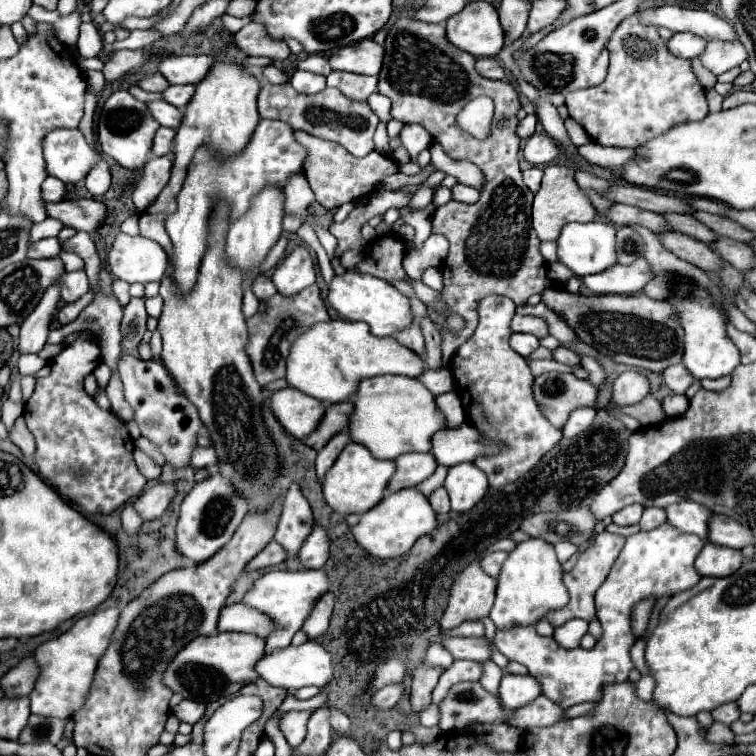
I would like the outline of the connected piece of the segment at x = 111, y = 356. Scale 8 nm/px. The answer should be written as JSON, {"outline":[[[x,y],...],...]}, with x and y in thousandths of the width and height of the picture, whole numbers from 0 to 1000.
{"outline":[[[127,386],[124,397],[106,413],[106,418],[87,431],[63,439],[63,455],[79,455],[93,442],[106,437],[124,437],[135,444],[135,479],[146,484],[148,492],[156,492],[156,479],[161,460],[156,458],[156,431],[161,421],[161,405],[148,386]]]}

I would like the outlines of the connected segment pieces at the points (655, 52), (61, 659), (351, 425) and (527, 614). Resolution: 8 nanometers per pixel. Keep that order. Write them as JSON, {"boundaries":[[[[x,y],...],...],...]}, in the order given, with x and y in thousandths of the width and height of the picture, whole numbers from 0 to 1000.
{"boundaries":[[[[831,21],[810,45],[804,56],[807,90],[802,106],[788,116],[762,119],[749,124],[749,140],[754,156],[759,156],[775,177],[794,193],[849,193],[862,183],[870,183],[902,161],[929,159],[937,151],[931,114],[915,95],[915,82],[886,71],[881,53],[873,50],[868,37],[849,34],[839,21]]],[[[159,804],[130,807],[108,815],[87,839],[63,847],[48,857],[42,870],[50,881],[50,897],[45,913],[40,915],[40,942],[48,947],[69,947],[79,952],[93,952],[98,942],[108,937],[108,929],[116,923],[116,913],[124,897],[124,886],[135,860],[140,860],[146,839],[156,825]]],[[[508,495],[479,500],[466,532],[468,542],[460,556],[460,571],[466,582],[484,590],[497,606],[521,608],[537,598],[569,598],[571,574],[590,566],[585,548],[574,537],[574,524],[540,497]]],[[[704,712],[688,717],[664,749],[656,778],[656,796],[648,807],[648,820],[656,825],[656,833],[675,833],[683,828],[706,828],[728,807],[743,804],[751,796],[751,780],[743,770],[743,749],[733,733],[730,720]]]]}

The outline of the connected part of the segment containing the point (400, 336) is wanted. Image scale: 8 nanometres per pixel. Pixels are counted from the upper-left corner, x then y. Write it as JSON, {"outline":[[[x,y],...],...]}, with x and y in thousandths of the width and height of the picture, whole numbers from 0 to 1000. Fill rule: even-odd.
{"outline":[[[542,431],[542,437],[532,437],[524,442],[524,450],[548,463],[548,468],[553,468],[556,474],[561,474],[561,447],[558,447],[558,439],[556,439],[556,431]]]}

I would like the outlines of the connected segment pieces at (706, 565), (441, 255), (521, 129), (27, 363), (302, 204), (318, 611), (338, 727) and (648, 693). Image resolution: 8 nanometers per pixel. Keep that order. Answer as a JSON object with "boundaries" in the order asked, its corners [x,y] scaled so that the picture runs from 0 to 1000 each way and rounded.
{"boundaries":[[[[934,717],[929,730],[923,733],[918,749],[926,762],[958,765],[958,762],[971,759],[971,754],[976,754],[979,746],[981,746],[979,728],[960,725],[960,722],[939,722],[939,717]]],[[[569,310],[558,328],[537,333],[532,354],[545,370],[556,370],[561,357],[569,352],[582,352],[590,344],[590,336],[593,336],[590,315],[585,315],[585,310]]],[[[696,151],[696,156],[685,161],[685,180],[696,185],[706,177],[706,169],[709,169],[709,151]]],[[[49,468],[26,471],[24,475],[24,487],[29,497],[44,497],[62,481]]],[[[386,230],[376,246],[376,254],[378,254],[378,280],[394,283],[402,294],[418,296],[415,288],[410,288],[405,280],[405,275],[415,267],[415,257],[405,241],[405,233],[402,230]]],[[[431,783],[413,804],[410,815],[405,817],[405,823],[399,828],[399,833],[407,839],[410,847],[415,847],[431,836],[434,823],[437,823],[437,812],[439,812],[439,802],[442,802],[442,788],[439,788],[439,783]]],[[[439,937],[439,950],[437,950],[437,955],[439,955],[439,963],[442,963],[442,968],[444,968],[447,974],[460,974],[463,952],[460,952],[460,947],[458,947],[455,942]]],[[[849,894],[847,902],[839,905],[841,907],[841,918],[849,923],[849,926],[857,926],[857,929],[865,929],[865,910],[868,910],[868,899],[862,894]]]]}

